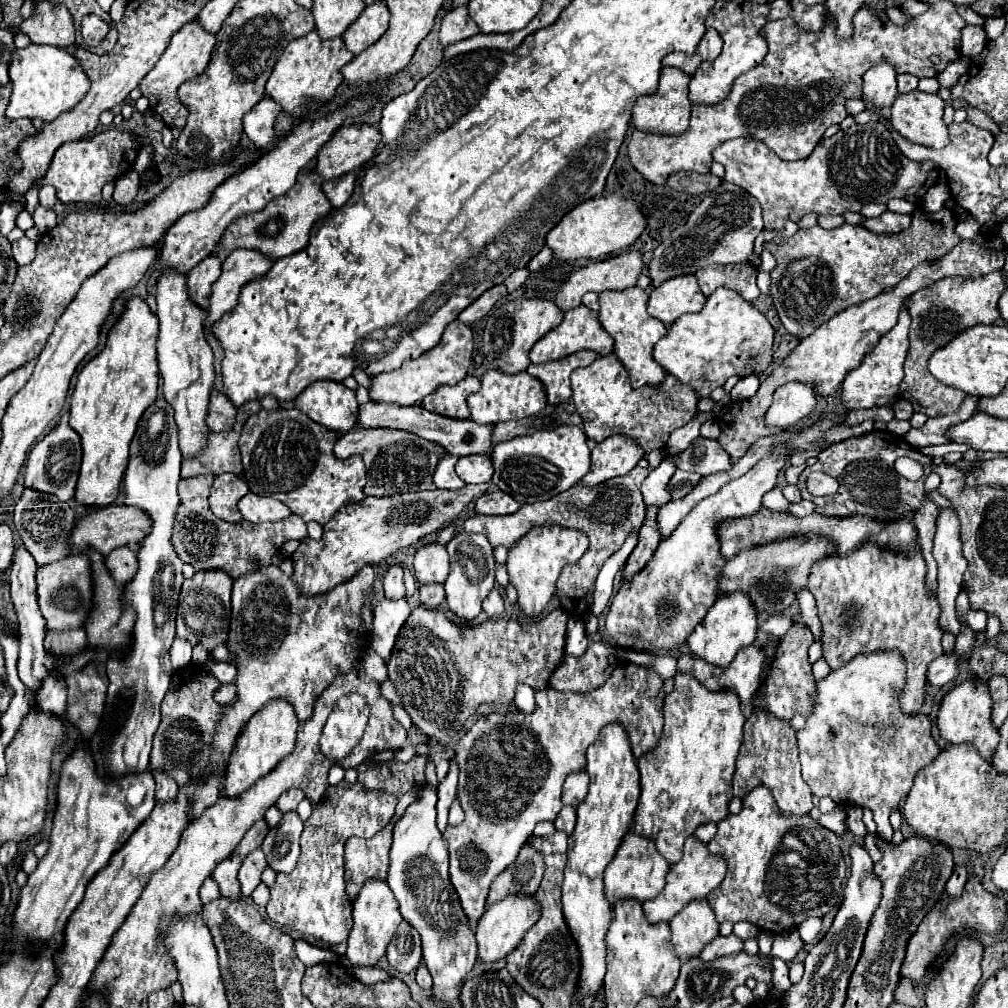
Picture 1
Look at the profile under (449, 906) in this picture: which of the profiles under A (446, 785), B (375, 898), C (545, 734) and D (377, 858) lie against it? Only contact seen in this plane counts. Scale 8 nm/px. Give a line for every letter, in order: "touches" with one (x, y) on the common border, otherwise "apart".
A: touches (435, 813)
B: touches (394, 899)
C: touches (452, 884)
D: touches (389, 850)

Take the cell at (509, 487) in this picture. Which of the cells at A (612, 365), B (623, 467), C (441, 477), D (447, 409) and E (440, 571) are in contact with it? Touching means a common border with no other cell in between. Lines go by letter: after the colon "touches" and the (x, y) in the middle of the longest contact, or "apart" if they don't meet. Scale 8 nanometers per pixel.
A: touches (585, 434)
B: touches (590, 464)
C: apart
D: apart
E: apart

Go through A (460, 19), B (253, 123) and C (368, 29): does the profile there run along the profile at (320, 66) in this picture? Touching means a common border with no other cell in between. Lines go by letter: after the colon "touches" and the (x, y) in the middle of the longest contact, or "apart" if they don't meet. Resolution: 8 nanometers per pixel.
A: apart
B: touches (275, 100)
C: touches (346, 46)

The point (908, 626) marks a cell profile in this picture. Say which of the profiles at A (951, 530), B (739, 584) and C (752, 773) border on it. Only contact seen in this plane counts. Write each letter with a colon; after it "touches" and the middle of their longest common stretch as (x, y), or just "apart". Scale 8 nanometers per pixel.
A: touches (938, 615)
B: touches (816, 562)
C: apart

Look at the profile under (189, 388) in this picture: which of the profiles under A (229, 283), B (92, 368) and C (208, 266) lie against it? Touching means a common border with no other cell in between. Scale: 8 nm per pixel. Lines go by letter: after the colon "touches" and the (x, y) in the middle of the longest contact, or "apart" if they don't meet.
A: touches (204, 318)
B: touches (155, 345)
C: touches (189, 297)

